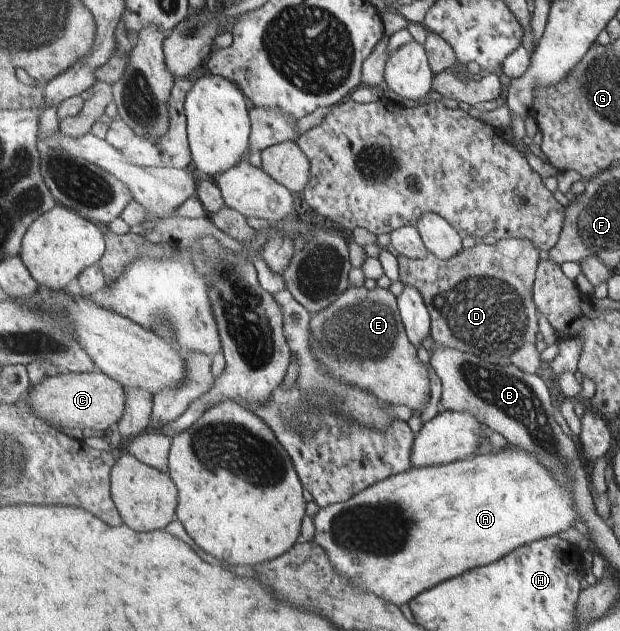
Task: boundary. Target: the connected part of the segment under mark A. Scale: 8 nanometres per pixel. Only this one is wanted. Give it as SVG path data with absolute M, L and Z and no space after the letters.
M512 446L512 448L499 450L498 453L488 455L480 453L451 464L414 467L410 471L392 475L386 480L373 484L370 488L356 494L356 496L346 502L334 504L328 506L328 508L320 508L313 518L314 526L316 526L314 542L326 550L328 558L332 560L334 568L338 570L338 574L344 576L344 578L348 576L358 588L362 588L362 590L366 590L370 594L376 594L378 598L384 598L384 600L388 600L392 604L398 606L402 606L402 604L409 605L422 592L442 582L461 576L470 570L493 564L495 561L505 558L508 554L514 553L514 550L522 546L530 545L549 537L557 537L558 534L570 530L576 522L582 522L583 520L577 501L574 498L575 493L571 489L564 488L555 478L555 475L538 459L538 456L525 449L518 449Z

